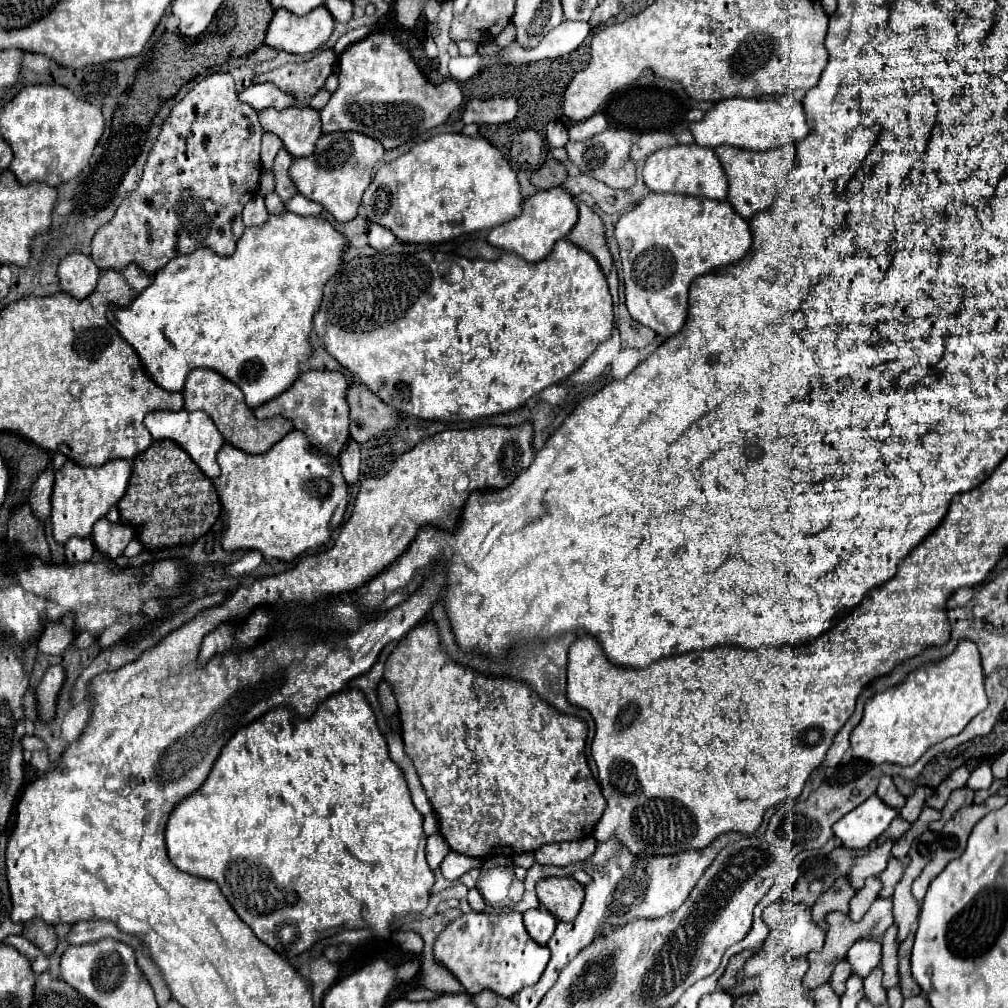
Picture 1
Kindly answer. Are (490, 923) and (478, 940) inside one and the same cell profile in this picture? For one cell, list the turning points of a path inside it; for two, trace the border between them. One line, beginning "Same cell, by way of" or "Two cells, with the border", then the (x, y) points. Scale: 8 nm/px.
Same cell, by way of (477, 938)

